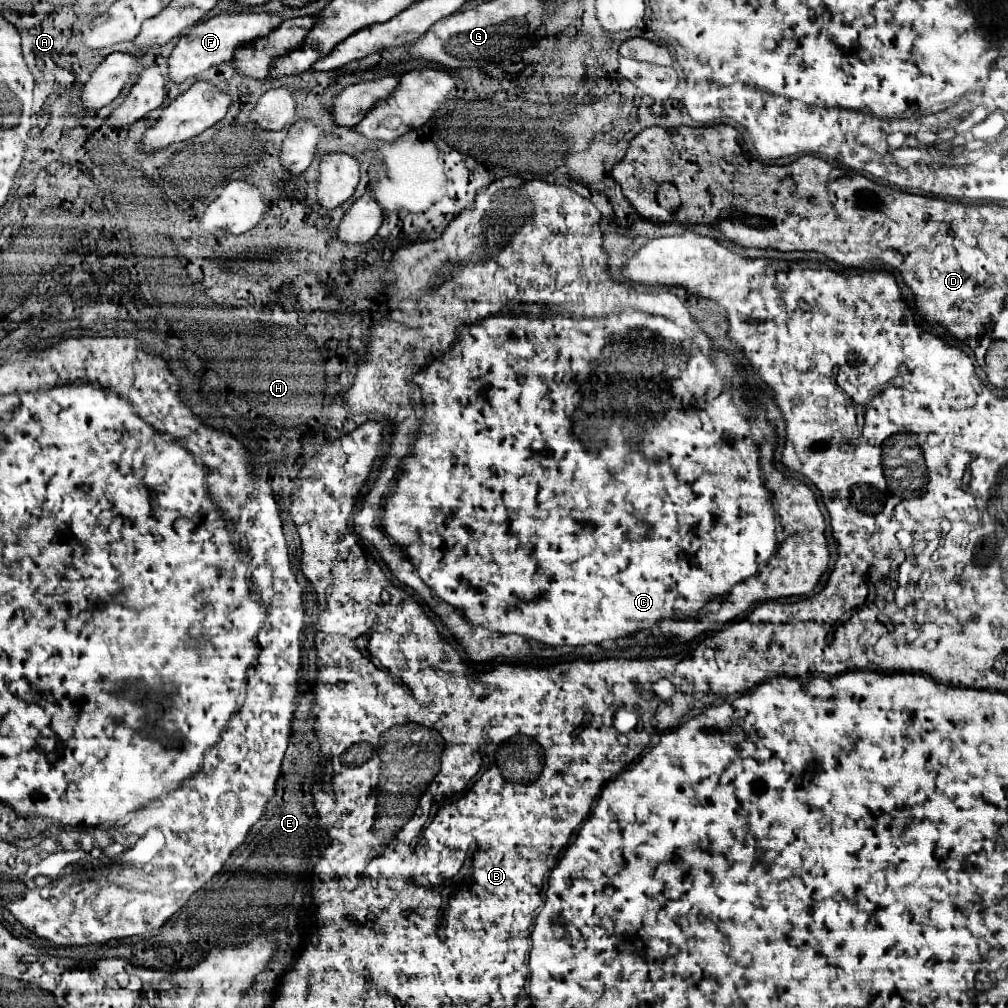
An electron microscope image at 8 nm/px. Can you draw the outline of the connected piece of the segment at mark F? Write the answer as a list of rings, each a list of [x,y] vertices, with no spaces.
[[[241,12],[241,14],[219,14],[207,22],[199,22],[197,26],[189,28],[187,34],[183,34],[173,48],[167,64],[169,64],[169,78],[175,84],[185,82],[187,78],[199,76],[201,72],[209,70],[211,66],[231,62],[235,48],[251,42],[253,38],[259,38],[263,34],[269,34],[275,28],[275,16],[269,14],[257,14],[257,12]]]

